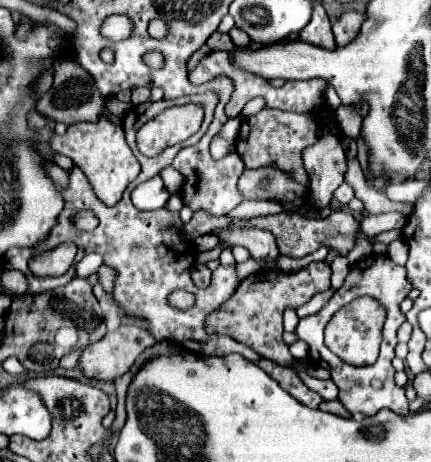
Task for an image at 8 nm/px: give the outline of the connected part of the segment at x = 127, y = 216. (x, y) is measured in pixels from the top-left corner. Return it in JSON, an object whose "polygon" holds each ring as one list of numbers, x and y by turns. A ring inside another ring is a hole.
{"polygon":[[208,91,208,93,202,93,202,95,190,95,190,97,180,97,180,99,172,99,172,101,156,101,156,103,142,103,138,107,130,107,130,111,126,113,124,121,122,121,122,127,124,127,124,133,126,133,126,141,132,149,132,153,136,155,136,159,140,161,142,165,142,171,140,175,130,183,130,187,124,191,124,197,118,205,114,207,106,207,92,191,88,179,84,177,84,173,74,165,70,171,68,171,68,187,62,189,62,197,64,197,64,211,60,213,56,225,52,227,52,233,44,239,44,241,72,241,76,243,78,247,78,253,76,257,84,257,86,253,100,253,104,257,104,265,116,269,116,279,114,279,114,289,112,289,112,299,118,303,118,307,128,315,128,317,134,317,138,321,144,321,150,329,150,333,156,337,156,341,174,341,178,345,182,345,186,351,194,353,194,355,228,355,228,353,240,353,242,357,246,357,248,361,256,363,260,369,264,369,272,379,276,379,280,383,280,387,284,391,288,391,294,399,298,399,300,403,316,409,320,403,322,403,322,397,308,389,302,379,296,375,296,371,292,367,282,367,282,365,276,365,272,363,270,359,264,359,260,357,256,351,252,351,250,347,234,341,234,339,228,339,228,337,218,337,218,335,208,335,204,329,202,329,202,323,204,323,204,317,210,315,216,307,220,307,224,301,228,301,232,297,232,293,236,291,238,287,238,279,236,279,236,271,234,267,218,267,214,273,212,273,212,283,210,287,206,289,198,289,194,283,192,283,192,277,190,277,190,271,192,271,192,265,194,265,194,243,186,237,184,233,184,223,180,219,180,213,174,213,174,211,168,211,168,209,158,209,158,211,140,211,132,205,132,199,130,199,130,193,132,189,158,175,164,167,170,167,172,165,172,159,176,157,176,153,182,149,182,147,188,147,192,143,196,143,208,129,212,117,214,117,214,109,218,105,218,95],[182,103,202,103,204,109,206,109,206,115,204,115,204,123,200,127,198,133,194,133,192,137,188,137,186,141,182,143,176,143,168,149,162,151,162,155,158,157,144,157,138,149,136,149,136,131,146,123,150,121,152,117,156,117,158,113,162,113,164,109,168,107,174,107,174,105,182,105],[80,209,90,209,98,219,100,219,100,225,92,231,92,233,84,233,84,231,78,231,74,225,72,225,72,217,74,213,78,213],[174,289,186,289,190,293,196,295,196,305,188,311,178,311,174,307,168,305,166,297,174,291]]}

